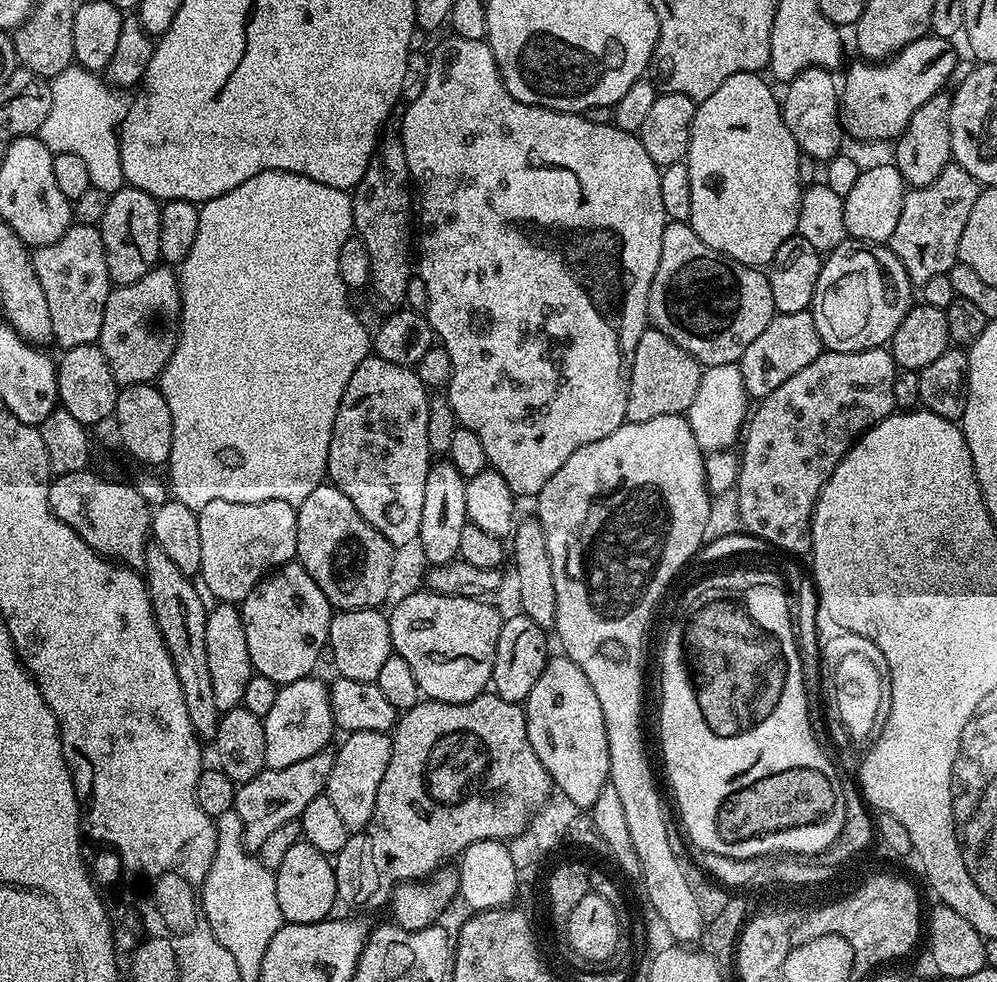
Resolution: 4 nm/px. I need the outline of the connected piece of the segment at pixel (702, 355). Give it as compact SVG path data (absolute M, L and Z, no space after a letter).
M669 220L662 230L662 258L648 295L648 319L670 342L678 342L704 368L735 364L746 346L777 315L770 282L761 269L721 256L682 220Z

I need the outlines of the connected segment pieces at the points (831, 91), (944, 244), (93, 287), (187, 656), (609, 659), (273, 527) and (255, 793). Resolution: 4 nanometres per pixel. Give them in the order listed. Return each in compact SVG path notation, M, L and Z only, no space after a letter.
M807 68L794 79L787 81L788 88L782 92L784 121L794 134L794 142L800 147L801 153L812 160L827 162L841 155L840 143L846 140L842 123L842 92L831 71L827 68Z
M955 162L946 166L930 186L908 188L902 202L902 215L894 234L886 242L898 262L906 270L913 285L922 286L938 274L949 274L958 263L958 241L962 238L962 229L970 219L970 210L978 202L981 183L961 164Z
M73 223L71 228L58 238L58 242L50 242L46 246L32 252L34 274L38 274L38 282L42 282L42 291L46 293L46 302L50 302L50 322L55 343L61 349L74 346L86 346L99 341L102 330L102 314L106 314L108 293L114 285L106 270L106 250L102 246L102 234L95 224Z
M155 542L149 543L144 555L142 575L148 586L148 597L152 603L154 618L158 622L158 630L174 662L174 674L178 674L178 682L182 686L182 702L186 702L190 726L194 726L201 741L215 741L222 713L214 698L214 689L210 683L210 665L206 659L206 618L209 605L204 604L205 597L201 589L192 585L193 577L182 574L182 570L174 566L173 560Z
M666 414L658 418L650 418L650 422L638 422L629 424L627 422L620 425L618 430L606 434L606 438L598 438L598 442L590 442L562 466L558 466L558 474L542 486L542 490L535 497L536 503L535 515L540 521L544 537L546 538L546 550L550 554L550 570L554 578L554 594L556 595L556 622L554 625L554 636L560 639L563 655L571 658L576 665L586 674L590 686L594 686L594 695L598 698L598 706L602 706L602 718L606 726L606 742L608 743L608 753L610 754L610 766L608 767L608 779L610 787L617 791L618 799L622 802L622 810L626 817L626 830L630 830L630 842L634 842L634 854L638 854L638 871L642 873L644 882L642 887L647 902L652 903L654 911L660 915L660 920L664 923L664 928L673 936L673 941L681 945L688 946L705 935L706 923L702 914L698 912L697 901L689 889L685 876L683 876L680 860L674 858L674 853L670 847L670 825L668 825L668 816L664 813L664 800L660 797L660 788L656 785L656 776L652 773L652 764L648 761L648 752L644 749L644 635L648 632L648 623L652 620L652 611L656 608L656 603L660 600L660 595L668 588L668 583L675 581L679 577L682 566L693 554L700 549L701 544L705 543L708 532L708 519L712 516L713 497L708 491L706 474L704 473L705 453L698 446L694 434L688 425L687 415Z
M281 500L270 502L206 502L206 506L198 509L198 534L202 538L202 566L199 579L204 579L203 587L208 587L207 595L225 604L239 605L254 590L259 580L263 580L269 572L275 572L284 564L296 560L298 546L297 505Z
M326 747L318 754L310 754L310 758L302 758L302 762L294 762L294 766L265 767L263 772L250 778L250 782L235 789L234 811L238 818L242 818L244 846L249 852L259 853L262 842L266 842L267 836L278 830L278 826L286 826L286 822L299 820L308 803L325 795L330 770L334 770L335 757L335 751Z

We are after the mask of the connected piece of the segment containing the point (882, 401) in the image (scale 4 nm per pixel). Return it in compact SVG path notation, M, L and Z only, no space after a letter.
M821 354L818 358L814 358L814 362L810 362L810 366L806 366L803 370L798 370L798 374L786 378L786 382L782 382L782 386L778 386L778 390L766 394L764 399L759 401L759 403L751 409L750 419L747 421L746 431L742 436L742 445L744 444L744 449L739 449L738 452L740 473L736 479L736 486L734 489L734 497L736 496L736 512L740 515L741 522L744 523L742 528L747 535L757 536L760 540L764 540L768 544L775 546L775 548L779 548L781 552L804 554L811 549L812 513L816 511L816 503L820 497L820 491L826 486L830 474L834 474L838 462L842 462L842 458L850 451L850 449L852 449L853 443L857 437L897 411L894 400L896 372L892 370L889 372L848 372L848 360L849 357L844 354L836 354L833 356Z

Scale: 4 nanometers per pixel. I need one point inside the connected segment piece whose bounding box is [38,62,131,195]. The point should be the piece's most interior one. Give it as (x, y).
(86, 112)

